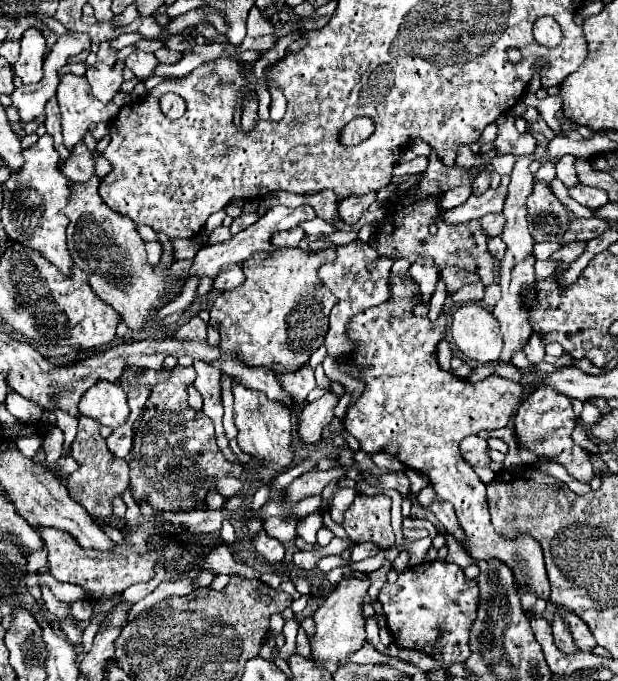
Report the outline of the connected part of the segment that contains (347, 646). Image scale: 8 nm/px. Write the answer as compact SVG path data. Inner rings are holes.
M349 571L343 575L343 579L335 585L335 589L323 599L319 609L313 613L315 619L315 637L311 639L313 657L317 665L323 665L325 661L333 663L345 663L355 651L359 651L365 643L365 617L363 617L363 603L365 595L369 591L369 575L365 571Z

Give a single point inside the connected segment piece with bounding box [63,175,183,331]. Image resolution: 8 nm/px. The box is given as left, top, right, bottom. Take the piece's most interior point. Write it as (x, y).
(106, 245)

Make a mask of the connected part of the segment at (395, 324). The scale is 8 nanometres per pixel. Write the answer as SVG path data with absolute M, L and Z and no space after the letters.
M393 273L389 283L391 301L359 313L351 319L347 329L349 339L357 341L357 353L349 363L341 363L339 369L347 371L363 367L357 377L363 379L367 387L357 403L349 407L343 419L345 427L369 455L383 451L389 443L399 443L399 461L421 471L433 483L435 495L453 503L465 533L463 547L467 553L479 561L497 559L509 565L519 593L533 591L535 597L549 603L549 579L539 541L527 533L505 539L493 529L485 483L459 453L461 439L477 435L483 429L491 431L507 427L523 399L525 387L499 375L471 383L445 373L437 363L437 345L445 339L445 315L431 323L429 319L411 313L411 307L421 303L421 297L419 285L415 285L409 275Z

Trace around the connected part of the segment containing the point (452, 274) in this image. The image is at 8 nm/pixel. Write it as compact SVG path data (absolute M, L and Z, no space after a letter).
M447 267L447 269L441 269L441 271L439 271L439 277L445 281L447 293L455 293L455 291L459 291L463 285L479 281L479 277L477 277L475 273L461 271L461 269L457 269L457 267Z

